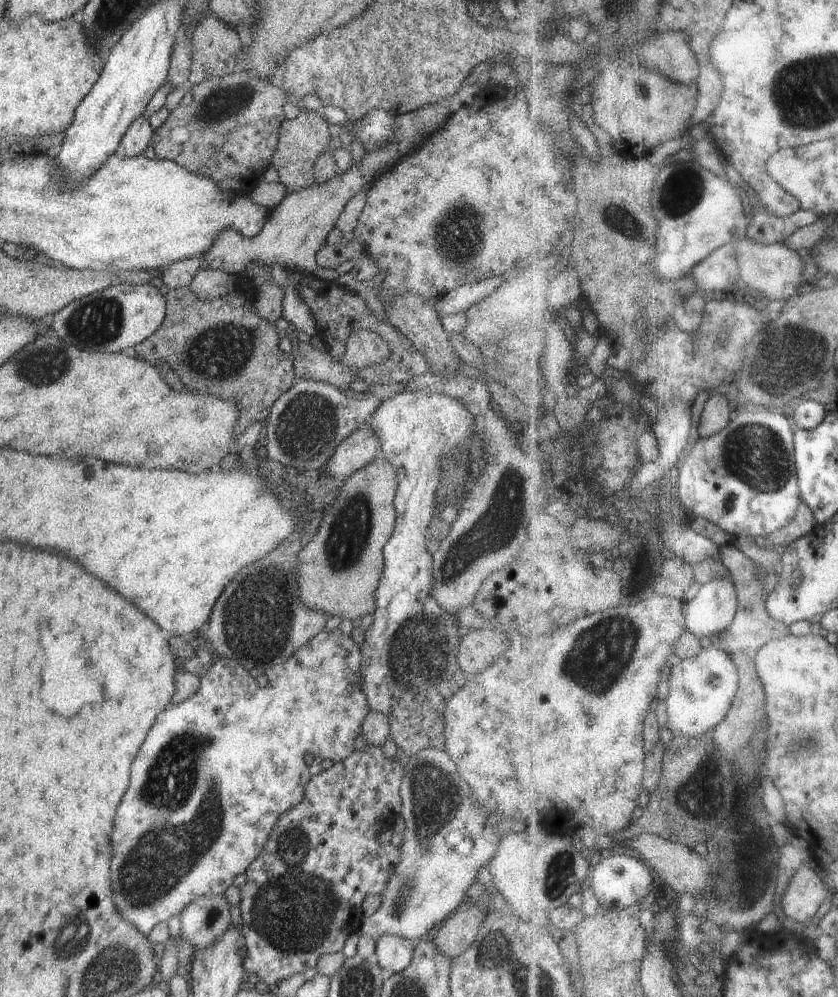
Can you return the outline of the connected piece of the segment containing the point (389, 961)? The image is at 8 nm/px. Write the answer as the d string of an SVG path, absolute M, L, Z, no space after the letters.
M391 934L379 936L375 942L377 963L382 969L388 968L394 973L406 970L412 960L415 943L413 940Z

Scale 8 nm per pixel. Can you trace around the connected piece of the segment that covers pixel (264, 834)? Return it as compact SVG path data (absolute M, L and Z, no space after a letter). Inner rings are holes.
M338 628L330 632L323 630L311 638L302 648L299 648L290 658L287 658L286 662L282 662L274 670L270 670L270 672L274 672L274 678L270 678L268 686L264 686L264 688L260 688L256 684L256 680L250 676L249 671L238 661L226 657L215 657L208 672L199 677L200 688L189 699L166 707L156 717L136 758L132 761L132 776L129 780L128 790L118 805L111 834L111 889L118 912L123 916L123 919L138 927L148 936L156 924L179 915L187 904L194 902L194 899L224 895L226 889L232 884L233 878L246 872L250 864L258 858L278 819L294 805L302 802L306 783L311 776L308 771L309 765L305 761L305 754L298 748L292 748L292 746L306 744L304 736L332 736L330 746L320 748L320 750L326 750L326 752L322 752L322 756L330 758L334 763L346 760L353 753L358 733L361 732L364 719L367 718L370 711L368 701L361 689L362 657L358 645L351 636L346 636ZM294 720L296 720L296 724L300 724L298 726L300 730L296 730L296 736L292 736Z

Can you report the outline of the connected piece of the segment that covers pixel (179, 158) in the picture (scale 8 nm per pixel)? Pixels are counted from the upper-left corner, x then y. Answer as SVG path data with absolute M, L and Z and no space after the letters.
M244 69L223 77L209 78L190 88L178 106L171 110L165 123L155 130L150 145L154 148L156 159L174 161L194 174L212 179L229 193L250 196L271 165L279 143L279 128L285 120L282 108L289 98L269 80L258 78Z

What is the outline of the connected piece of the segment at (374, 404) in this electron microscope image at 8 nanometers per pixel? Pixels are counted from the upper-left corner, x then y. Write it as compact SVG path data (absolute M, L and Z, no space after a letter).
M297 379L290 390L272 405L264 422L263 446L260 451L284 466L300 471L327 466L336 447L354 431L366 426L373 412L381 405L376 397L358 400L349 398L338 387L314 379Z

